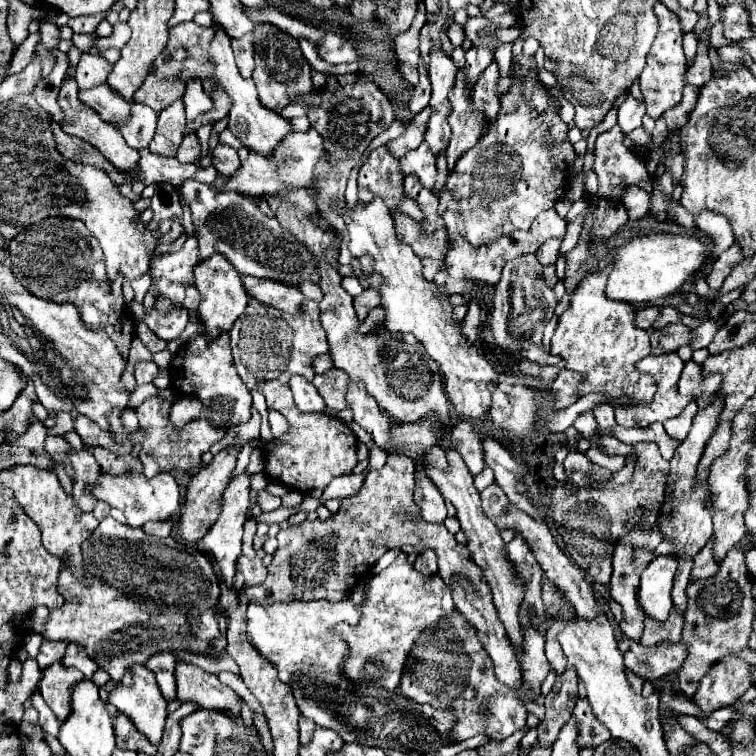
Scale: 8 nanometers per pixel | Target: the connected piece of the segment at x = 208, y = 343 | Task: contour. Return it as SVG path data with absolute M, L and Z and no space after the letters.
M201 332L193 340L189 340L173 358L173 372L171 372L173 386L181 394L201 398L205 404L201 418L209 420L215 426L235 426L251 418L251 392L247 390L247 386L243 384L243 380L235 370L229 342L231 342L229 334L211 338L207 332Z

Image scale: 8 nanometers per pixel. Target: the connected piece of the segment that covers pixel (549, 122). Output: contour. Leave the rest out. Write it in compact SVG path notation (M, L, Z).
M519 56L511 66L511 88L501 96L501 108L495 118L495 124L487 124L479 142L467 150L455 164L453 170L447 172L447 180L439 192L441 200L459 202L461 220L465 226L465 238L471 246L479 246L483 242L493 242L499 236L505 236L513 230L529 230L531 222L539 212L553 208L553 204L565 196L569 182L565 174L555 166L551 154L551 140L567 140L569 126L561 120L559 108L553 104L551 88L539 80L539 70L535 58Z

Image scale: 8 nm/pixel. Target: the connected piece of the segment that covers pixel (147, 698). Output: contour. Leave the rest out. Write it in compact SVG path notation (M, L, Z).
M131 664L131 676L131 686L119 684L115 690L111 690L109 704L127 714L153 744L159 744L167 718L167 702L151 670L141 664Z

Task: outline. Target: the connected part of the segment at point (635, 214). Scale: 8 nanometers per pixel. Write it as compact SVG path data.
M629 186L621 198L621 204L627 208L631 220L643 218L649 212L649 192L639 186Z

